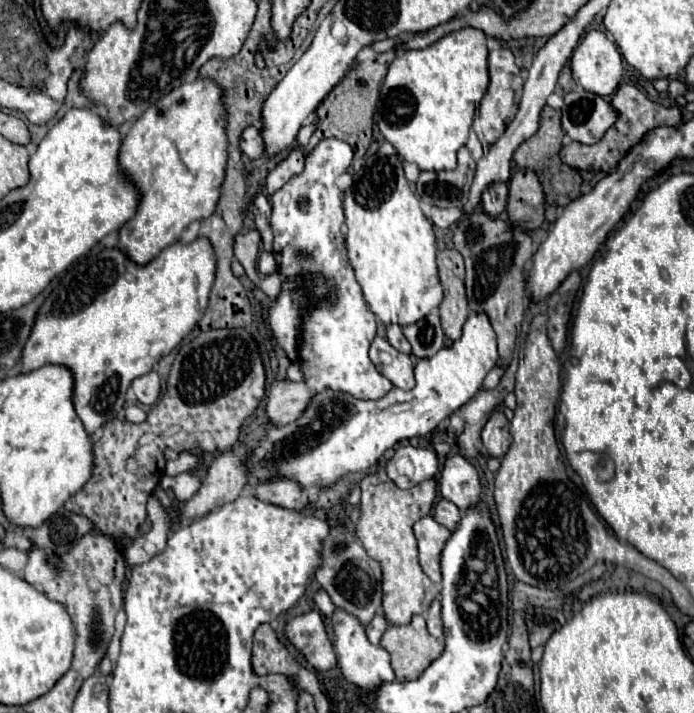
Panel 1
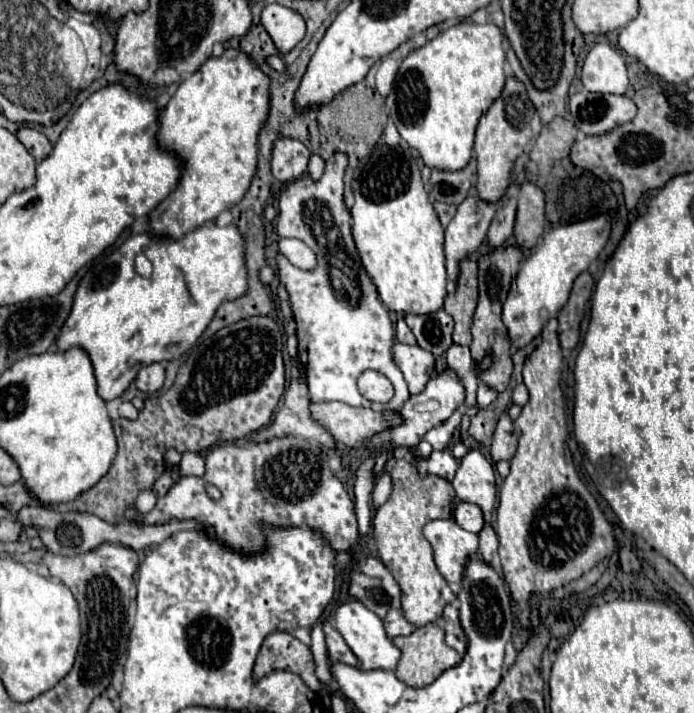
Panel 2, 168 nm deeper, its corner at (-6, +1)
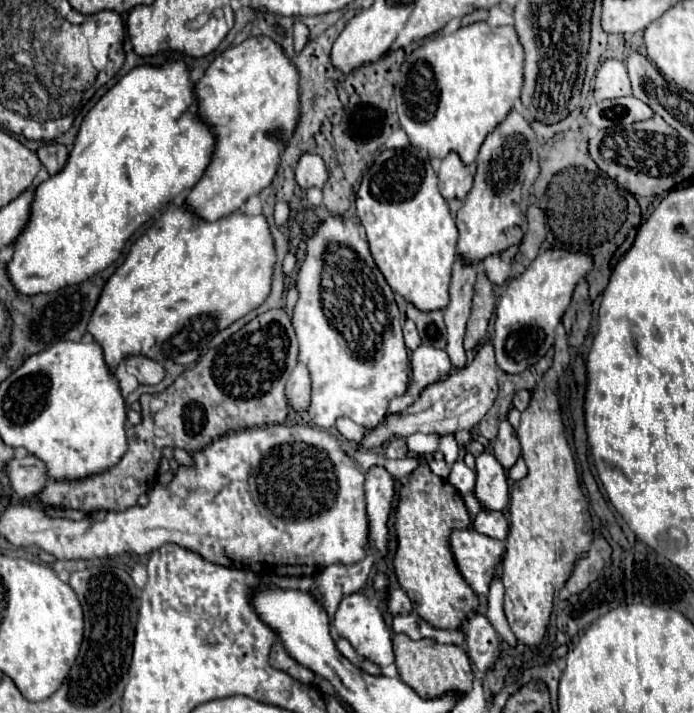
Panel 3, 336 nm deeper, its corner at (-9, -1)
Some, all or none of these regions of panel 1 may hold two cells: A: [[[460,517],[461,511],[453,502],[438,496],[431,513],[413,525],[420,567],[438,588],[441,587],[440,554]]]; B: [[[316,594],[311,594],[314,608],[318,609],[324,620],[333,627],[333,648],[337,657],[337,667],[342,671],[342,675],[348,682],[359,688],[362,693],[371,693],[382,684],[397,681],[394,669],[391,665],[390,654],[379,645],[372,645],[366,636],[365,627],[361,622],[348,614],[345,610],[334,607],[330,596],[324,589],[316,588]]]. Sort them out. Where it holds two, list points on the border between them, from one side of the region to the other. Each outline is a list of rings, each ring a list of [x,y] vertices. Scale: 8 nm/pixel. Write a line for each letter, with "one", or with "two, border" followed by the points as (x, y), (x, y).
A: two, border (431, 513), (439, 523), (450, 531)
B: one

